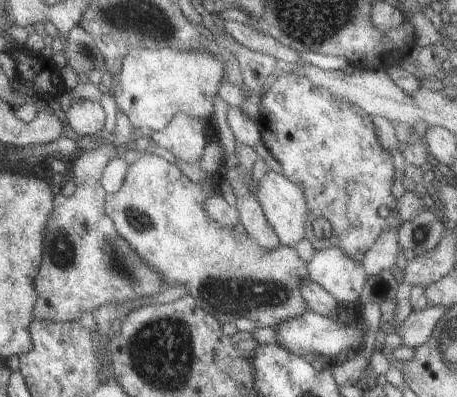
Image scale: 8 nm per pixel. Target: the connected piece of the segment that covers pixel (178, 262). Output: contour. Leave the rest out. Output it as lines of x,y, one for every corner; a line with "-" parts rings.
144,152
136,162
128,164
120,190
106,194
104,214
110,218
116,234
122,236
150,268
154,266
170,286
186,284
188,294
206,314
214,316
218,324
234,324
244,316
246,320
254,322
256,328
276,328
278,324
282,324
282,320
286,322
306,312
306,306
298,294
298,280
306,276
306,270
304,262
294,254
292,246
278,246
276,250
264,252
246,234
220,228
218,224
206,220
202,202
204,198
214,196
214,192
216,178
210,176
210,180
194,184
186,176
182,176
180,170
168,160

